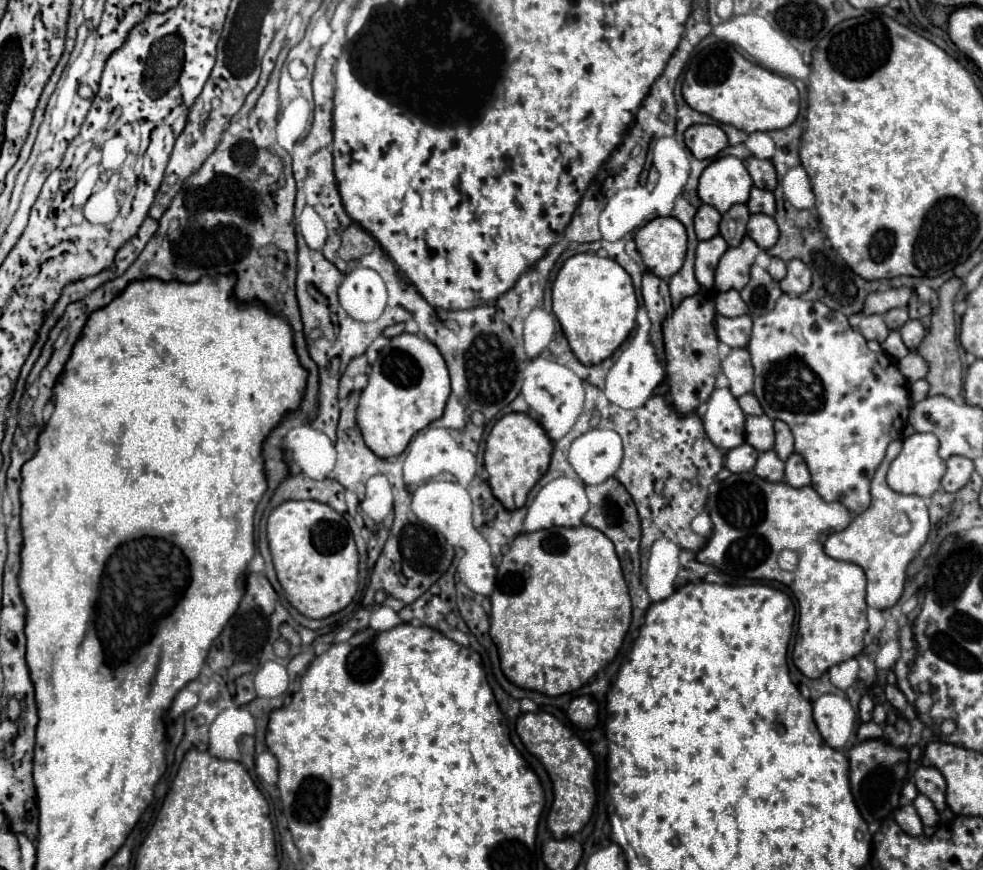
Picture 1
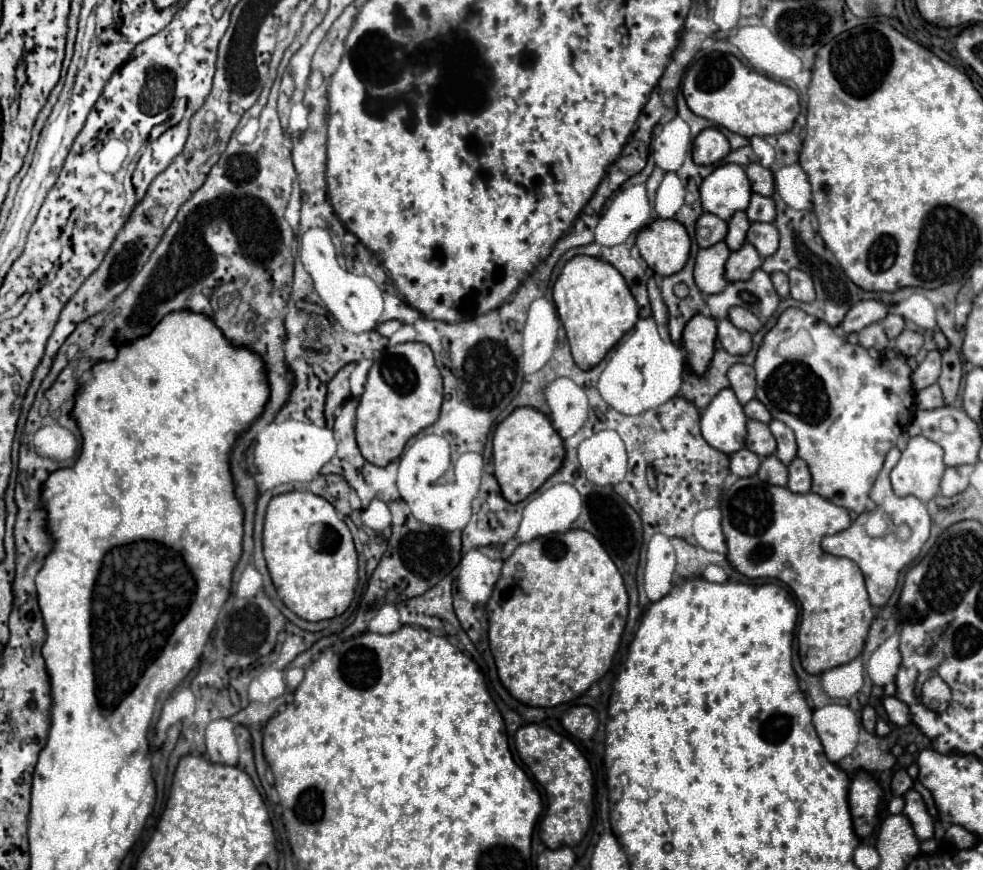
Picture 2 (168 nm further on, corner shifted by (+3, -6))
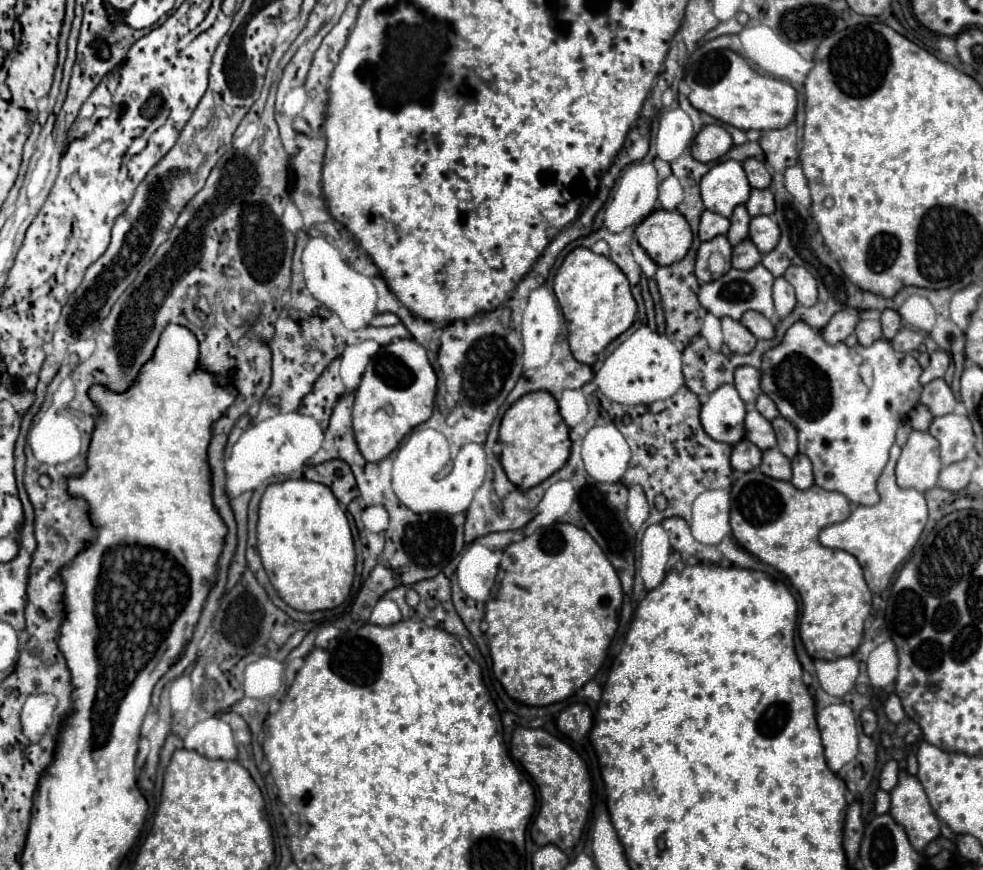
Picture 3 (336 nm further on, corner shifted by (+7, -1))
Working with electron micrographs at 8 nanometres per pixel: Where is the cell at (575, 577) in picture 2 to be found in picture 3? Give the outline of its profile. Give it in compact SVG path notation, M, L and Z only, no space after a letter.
M558 522L510 544L502 554L498 580L484 616L494 676L510 698L528 706L548 706L570 698L600 670L618 628L620 606L622 586L618 574L586 530Z

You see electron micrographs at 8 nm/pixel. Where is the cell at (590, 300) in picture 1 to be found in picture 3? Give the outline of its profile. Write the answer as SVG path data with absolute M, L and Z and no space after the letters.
M576 248L566 256L554 278L554 292L568 320L570 350L578 362L588 366L636 318L636 300L624 272L608 256L594 254L588 248Z

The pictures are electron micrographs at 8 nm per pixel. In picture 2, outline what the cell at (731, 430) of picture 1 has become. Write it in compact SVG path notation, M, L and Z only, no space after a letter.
M724 389L702 413L700 429L710 447L732 455L744 447L746 421L748 419L734 391Z

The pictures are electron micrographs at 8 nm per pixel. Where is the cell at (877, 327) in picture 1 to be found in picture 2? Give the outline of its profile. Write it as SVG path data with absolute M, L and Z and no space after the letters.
M872 323L872 325L864 327L858 335L860 335L860 345L866 347L866 349L874 347L876 351L884 351L890 345L890 341L888 341L888 337L884 333L882 323Z

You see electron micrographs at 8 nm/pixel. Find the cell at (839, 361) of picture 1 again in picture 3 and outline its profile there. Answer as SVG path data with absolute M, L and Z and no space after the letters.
M796 322L796 324L786 332L782 344L776 346L776 348L772 348L772 350L768 350L768 352L764 354L764 358L762 358L762 368L760 368L760 370L762 370L762 392L768 394L768 396L776 402L780 414L798 430L798 450L812 460L816 484L818 484L820 488L836 490L836 492L844 494L844 496L846 496L850 502L854 502L854 504L862 504L862 506L872 506L872 504L876 504L876 502L880 500L878 490L876 490L876 482L878 482L878 478L880 478L880 474L882 474L882 470L884 470L884 466L886 466L886 462L888 462L888 452L890 452L890 446L894 444L896 430L898 430L898 426L902 424L904 416L908 416L908 412L918 404L920 394L922 394L922 384L920 384L920 380L918 380L920 374L922 374L922 366L918 364L918 360L916 360L912 354L908 354L908 358L906 358L906 354L896 352L896 350L892 348L892 344L886 342L884 338L878 340L878 342L874 342L874 344L868 346L868 348L864 348L864 346L860 346L860 344L848 348L844 342L840 342L840 344L836 344L836 346L830 346L830 344L826 344L826 342L822 340L822 336L820 336L818 330L810 328L810 326L804 324L804 322Z

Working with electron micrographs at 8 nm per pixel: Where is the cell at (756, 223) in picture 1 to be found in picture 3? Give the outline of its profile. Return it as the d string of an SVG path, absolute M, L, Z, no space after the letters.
M754 216L750 222L750 236L748 238L756 244L756 248L762 254L766 254L780 240L780 226L770 216Z

